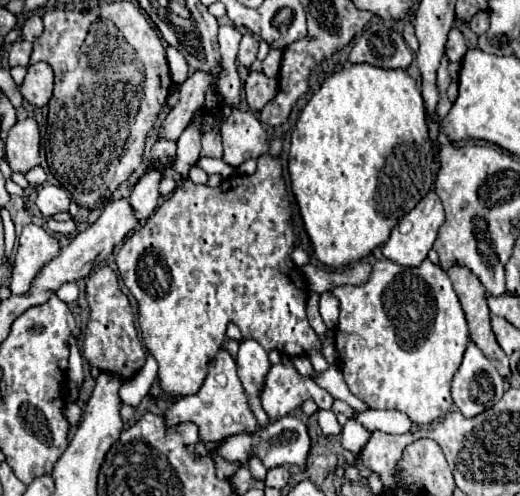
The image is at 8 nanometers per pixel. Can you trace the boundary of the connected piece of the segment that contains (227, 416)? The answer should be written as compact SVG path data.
M220 350L216 354L216 358L210 362L210 376L204 380L202 388L192 394L192 396L182 396L180 400L176 400L166 412L164 412L164 422L168 428L178 426L180 422L194 422L200 428L200 438L204 442L204 446L208 448L208 452L214 456L216 462L216 476L230 480L236 470L242 466L240 462L228 462L218 454L218 448L222 446L222 442L230 436L236 434L248 434L254 432L258 428L258 422L254 418L254 414L250 412L248 404L246 404L246 394L244 388L236 376L236 362L234 358L226 352Z

